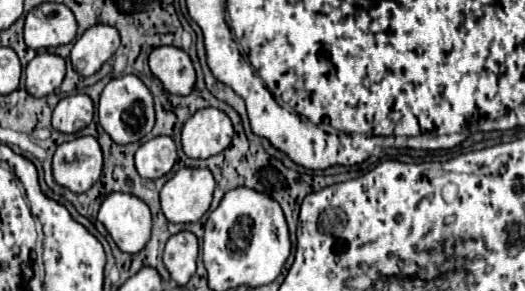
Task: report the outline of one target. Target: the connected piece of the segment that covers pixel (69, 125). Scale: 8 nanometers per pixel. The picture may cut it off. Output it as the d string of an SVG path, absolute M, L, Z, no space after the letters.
M69 95L57 103L53 111L53 127L61 133L77 133L91 123L93 115L95 107L89 95Z

